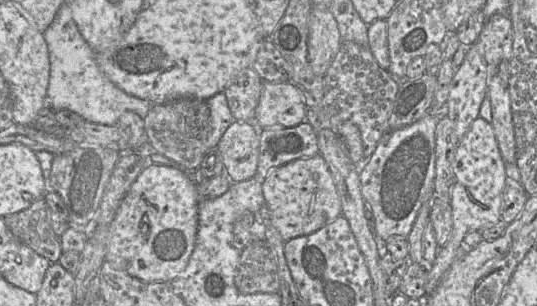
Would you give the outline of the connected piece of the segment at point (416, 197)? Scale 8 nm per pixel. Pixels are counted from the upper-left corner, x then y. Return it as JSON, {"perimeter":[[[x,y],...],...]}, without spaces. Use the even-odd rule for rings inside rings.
{"perimeter":[[[427,113],[408,126],[384,134],[359,174],[361,194],[372,208],[377,234],[385,241],[393,235],[407,237],[426,194],[435,195],[435,131],[439,117],[440,113]]]}

